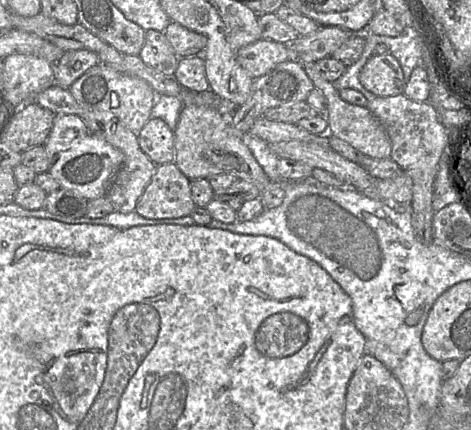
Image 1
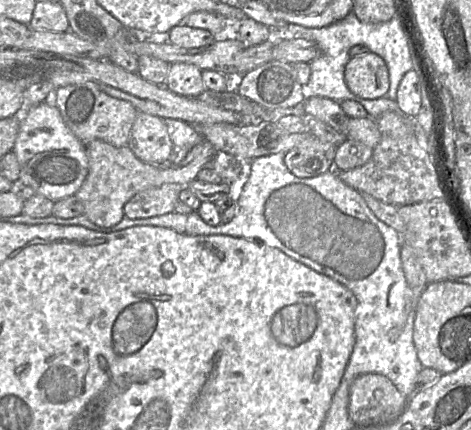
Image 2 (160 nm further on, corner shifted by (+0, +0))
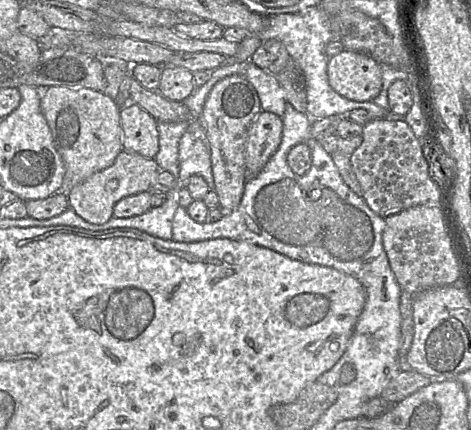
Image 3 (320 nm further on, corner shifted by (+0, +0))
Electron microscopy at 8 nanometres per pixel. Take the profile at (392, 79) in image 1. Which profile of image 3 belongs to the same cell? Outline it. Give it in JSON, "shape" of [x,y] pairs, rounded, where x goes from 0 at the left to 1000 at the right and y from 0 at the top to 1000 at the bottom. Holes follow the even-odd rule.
{"shape":[[[749,116],[701,133],[694,177],[705,207],[747,235],[792,235],[811,205],[805,149],[788,130]]]}

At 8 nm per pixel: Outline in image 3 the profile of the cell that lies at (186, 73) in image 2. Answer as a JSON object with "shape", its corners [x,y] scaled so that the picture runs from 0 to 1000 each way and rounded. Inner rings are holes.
{"shape":[[[344,153],[335,212],[359,233],[386,237],[416,207],[410,167],[384,153]]]}

